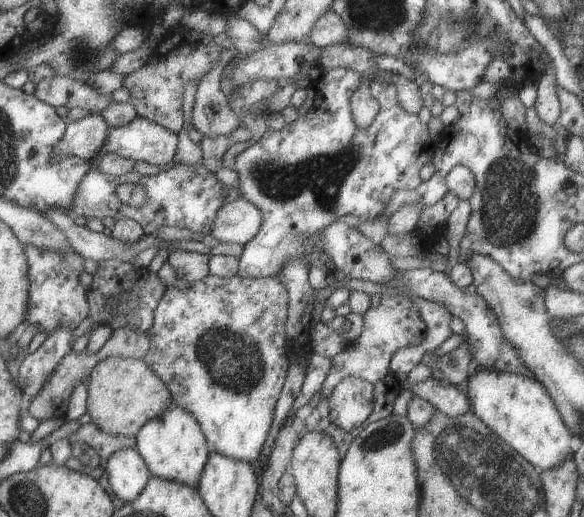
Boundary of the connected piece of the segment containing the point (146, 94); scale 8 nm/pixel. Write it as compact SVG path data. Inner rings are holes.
M176 24L167 30L162 41L152 51L152 56L124 77L122 87L126 87L130 93L129 101L138 115L178 134L184 126L184 86L189 81L202 80L219 62L222 50L212 35Z

